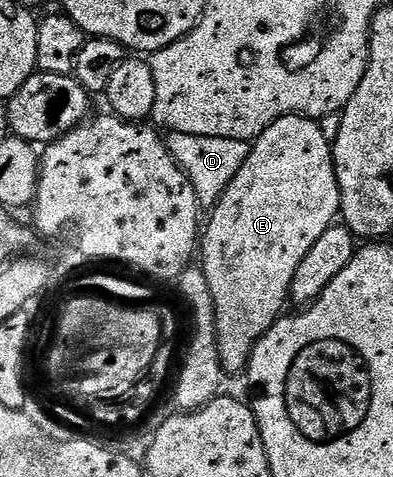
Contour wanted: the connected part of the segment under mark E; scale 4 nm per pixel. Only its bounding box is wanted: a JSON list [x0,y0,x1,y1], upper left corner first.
[200,114,342,373]

